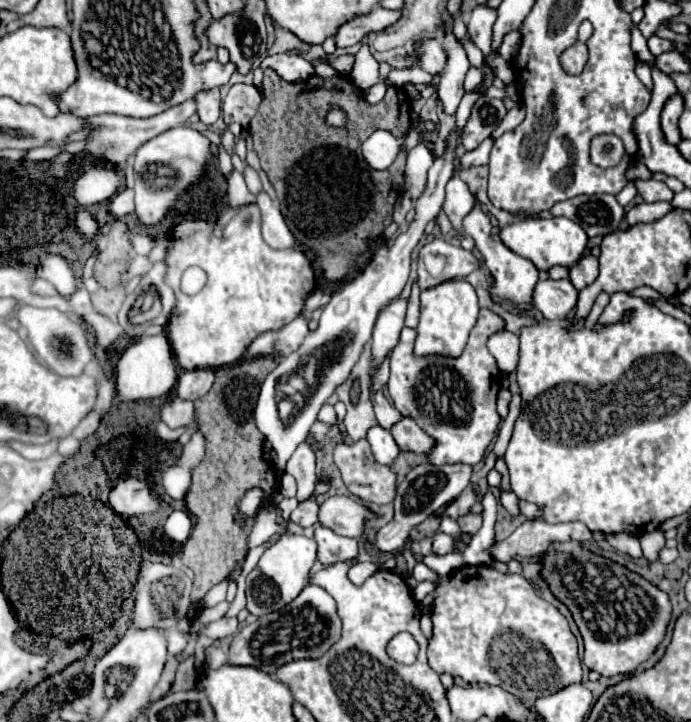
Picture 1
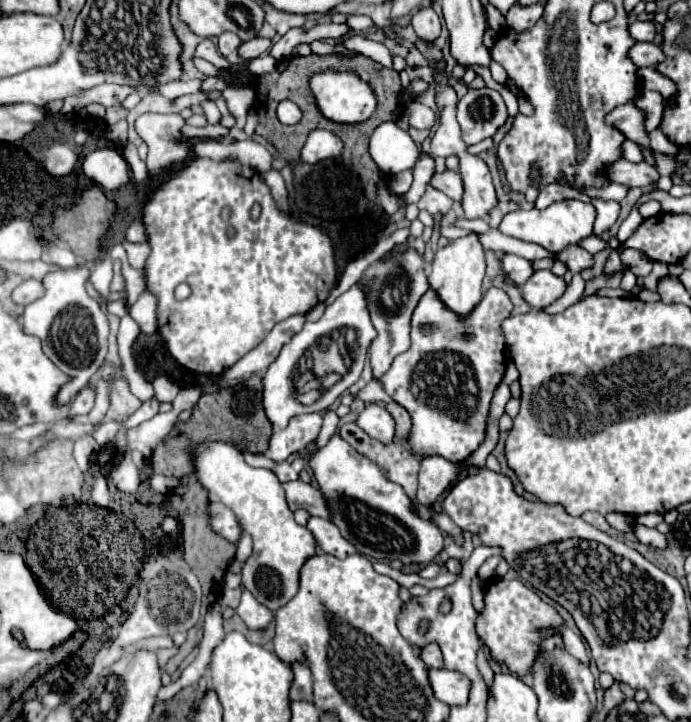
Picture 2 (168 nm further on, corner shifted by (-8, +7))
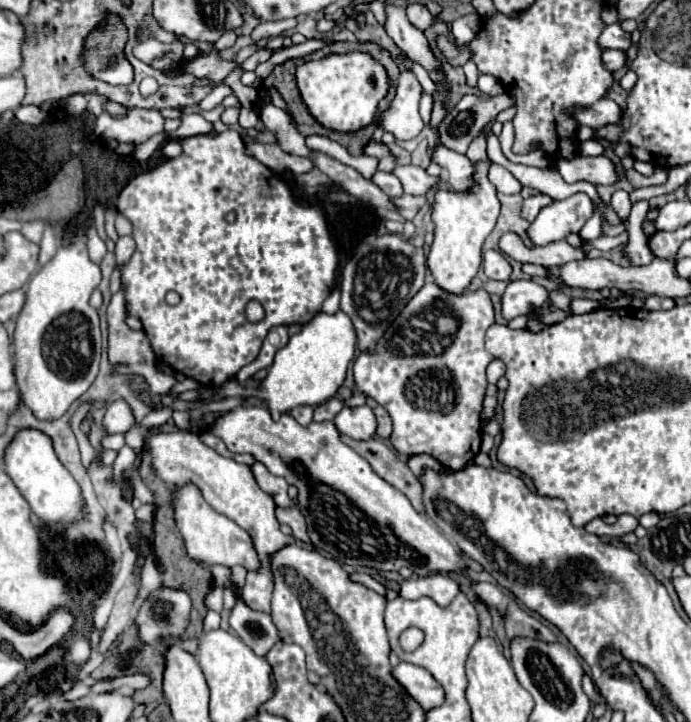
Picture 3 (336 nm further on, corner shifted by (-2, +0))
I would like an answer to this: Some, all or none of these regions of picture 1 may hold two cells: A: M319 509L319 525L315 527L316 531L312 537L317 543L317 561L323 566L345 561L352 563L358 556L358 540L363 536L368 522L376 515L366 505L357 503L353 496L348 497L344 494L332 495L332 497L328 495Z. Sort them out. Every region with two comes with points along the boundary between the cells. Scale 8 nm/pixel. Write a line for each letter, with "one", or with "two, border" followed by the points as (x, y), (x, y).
A: two, border (319, 525), (327, 526), (337, 534), (353, 537), (357, 540)

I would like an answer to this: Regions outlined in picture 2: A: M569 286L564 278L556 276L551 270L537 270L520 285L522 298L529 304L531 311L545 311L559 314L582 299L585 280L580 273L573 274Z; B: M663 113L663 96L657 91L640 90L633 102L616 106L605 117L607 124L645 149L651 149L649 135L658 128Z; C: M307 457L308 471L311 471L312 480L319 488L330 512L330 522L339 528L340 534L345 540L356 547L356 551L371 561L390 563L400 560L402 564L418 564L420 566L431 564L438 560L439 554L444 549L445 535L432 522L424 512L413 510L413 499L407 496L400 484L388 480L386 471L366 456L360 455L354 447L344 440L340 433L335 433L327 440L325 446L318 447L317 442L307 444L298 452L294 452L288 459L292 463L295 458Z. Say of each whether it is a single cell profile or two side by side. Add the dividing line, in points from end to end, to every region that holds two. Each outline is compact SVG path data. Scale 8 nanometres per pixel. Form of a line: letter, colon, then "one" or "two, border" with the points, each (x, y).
A: two, border (567, 286), (563, 294), (543, 310)
B: two, border (633, 101), (643, 114), (643, 129), (648, 135)
C: one

